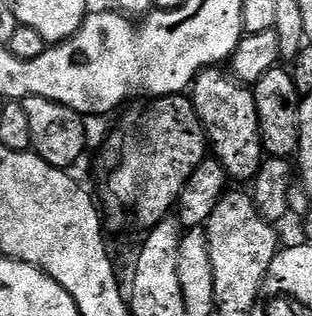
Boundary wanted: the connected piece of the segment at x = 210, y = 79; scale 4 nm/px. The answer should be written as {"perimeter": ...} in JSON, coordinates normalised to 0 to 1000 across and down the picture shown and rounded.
{"perimeter":[[[708,212],[654,218],[612,272],[612,316],[657,408],[657,440],[679,494],[721,535],[724,563],[808,576],[853,494],[837,459],[830,351],[801,272],[782,269]]]}

